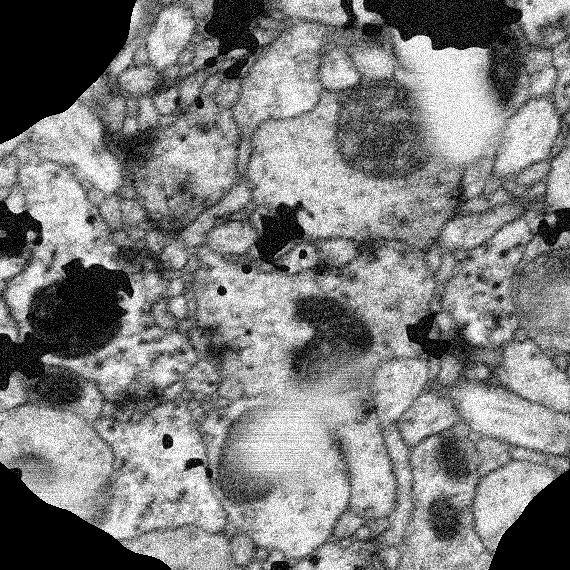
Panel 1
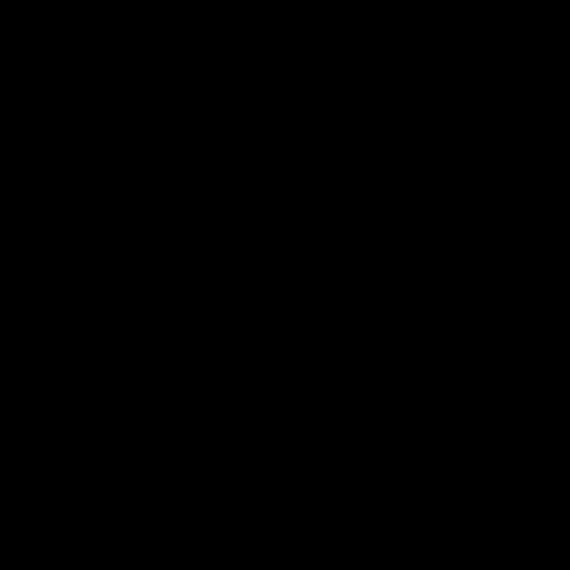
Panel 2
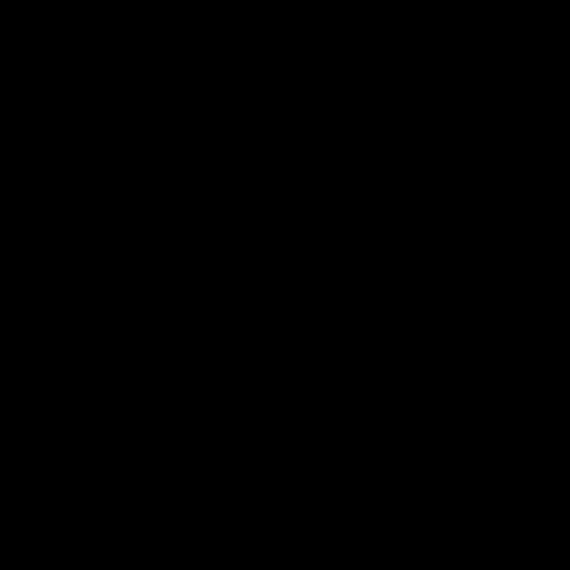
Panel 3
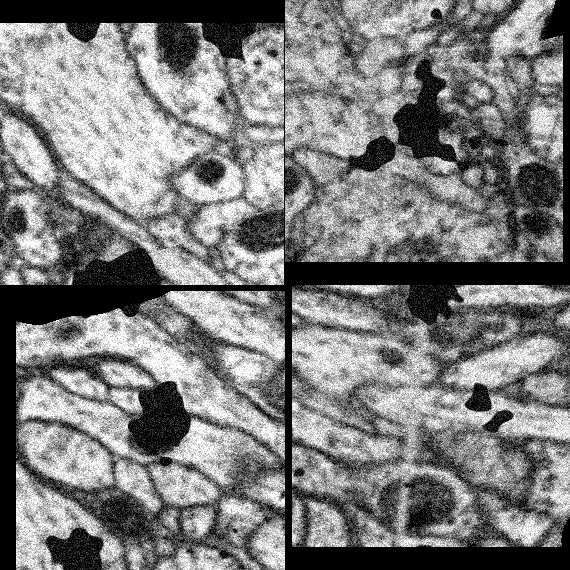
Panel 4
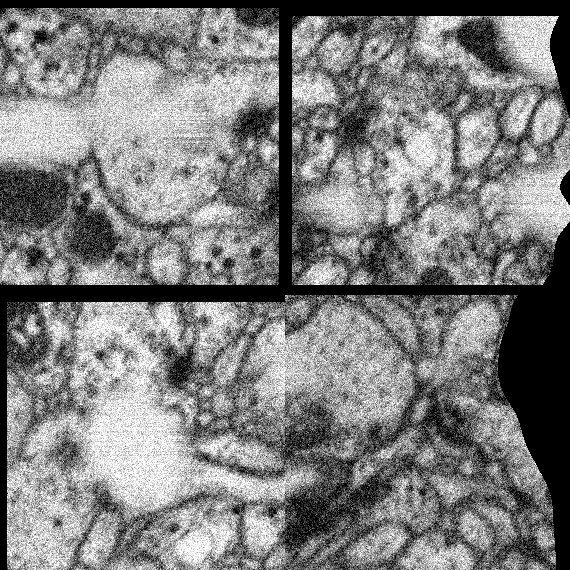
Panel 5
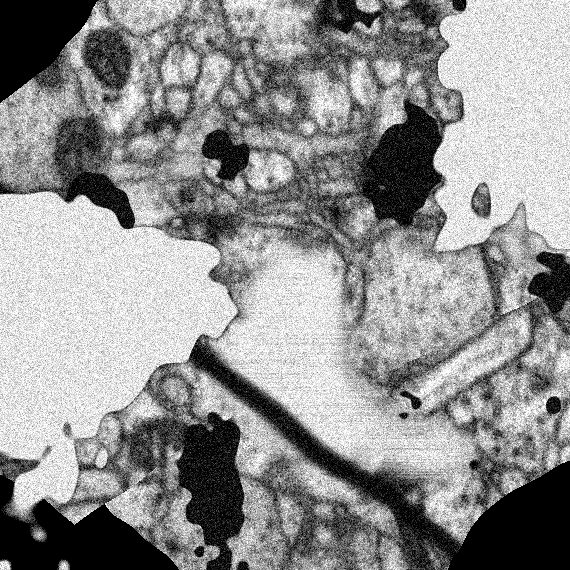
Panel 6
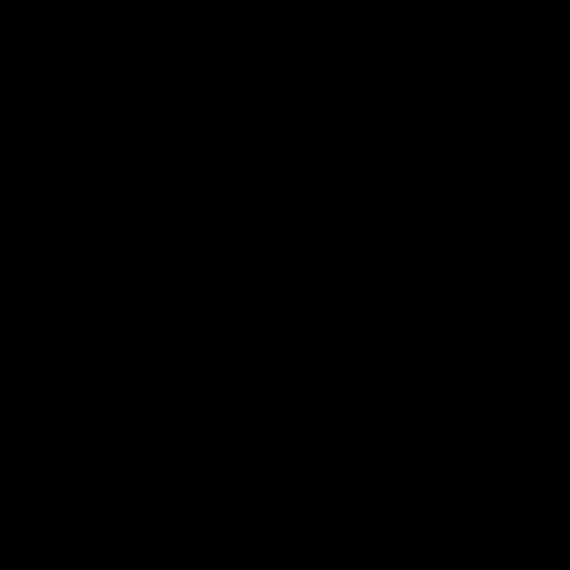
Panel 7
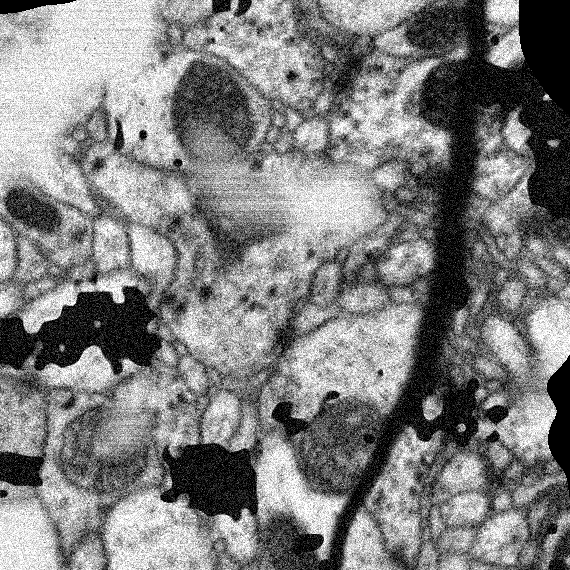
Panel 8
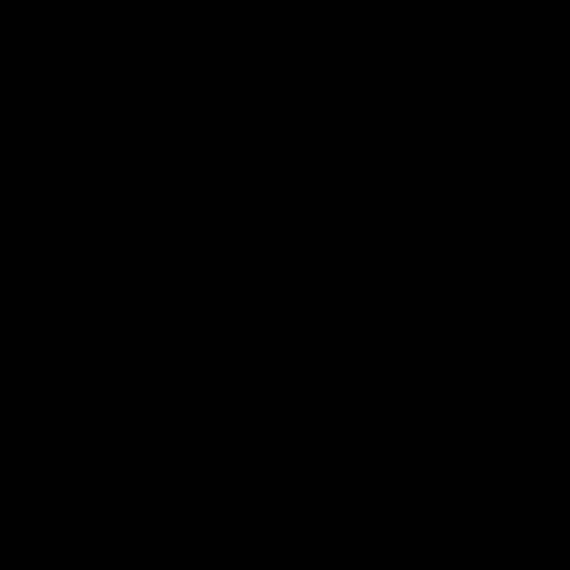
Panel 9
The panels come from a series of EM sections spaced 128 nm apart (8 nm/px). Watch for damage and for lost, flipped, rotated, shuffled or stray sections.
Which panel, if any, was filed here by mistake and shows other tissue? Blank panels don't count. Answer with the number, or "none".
4

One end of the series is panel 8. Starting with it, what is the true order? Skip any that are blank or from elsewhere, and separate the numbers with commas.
8, 1, 5, 6

